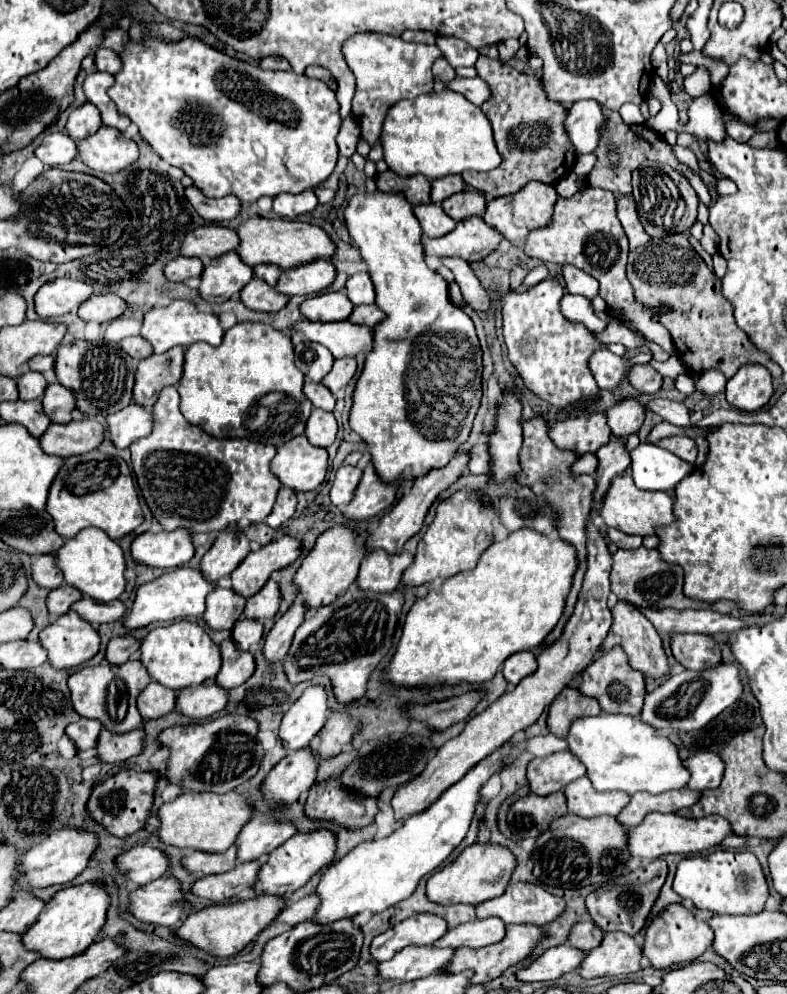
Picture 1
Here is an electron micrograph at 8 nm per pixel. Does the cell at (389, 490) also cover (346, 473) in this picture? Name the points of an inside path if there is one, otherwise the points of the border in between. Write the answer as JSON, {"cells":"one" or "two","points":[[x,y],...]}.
{"cells":"two","points":[[342,510],[352,501],[352,498],[354,498],[354,494],[358,489],[358,484],[362,479],[363,471]]}

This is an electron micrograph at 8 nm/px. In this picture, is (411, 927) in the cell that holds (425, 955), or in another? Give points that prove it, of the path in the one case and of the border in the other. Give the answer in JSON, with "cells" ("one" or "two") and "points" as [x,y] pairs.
{"cells":"two","points":[[378,963],[385,962],[386,960],[391,960],[398,952],[400,952],[400,950],[403,950],[404,948],[407,948],[411,945],[434,945]]}

